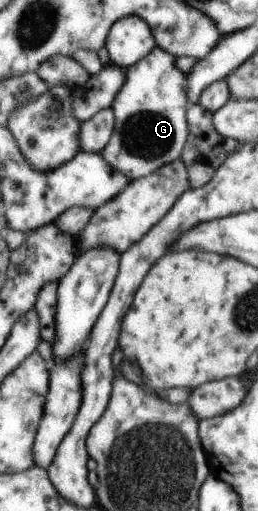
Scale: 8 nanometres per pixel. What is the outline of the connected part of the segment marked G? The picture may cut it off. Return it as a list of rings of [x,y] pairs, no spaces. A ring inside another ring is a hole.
[[[157,45],[145,58],[127,68],[124,83],[110,106],[115,119],[114,129],[106,147],[100,152],[115,170],[135,180],[180,159],[189,132],[186,112],[190,103],[185,93],[186,85],[187,75],[176,66],[176,57]]]

